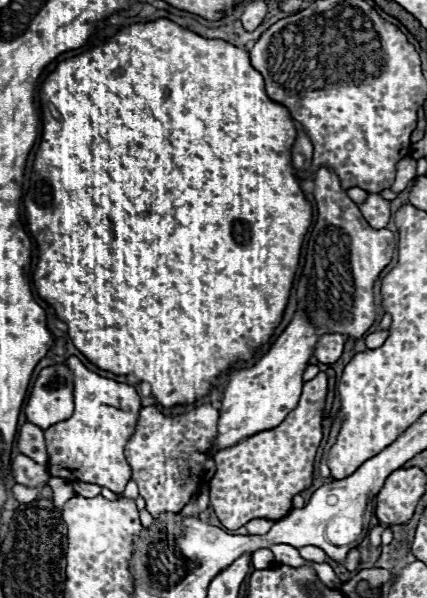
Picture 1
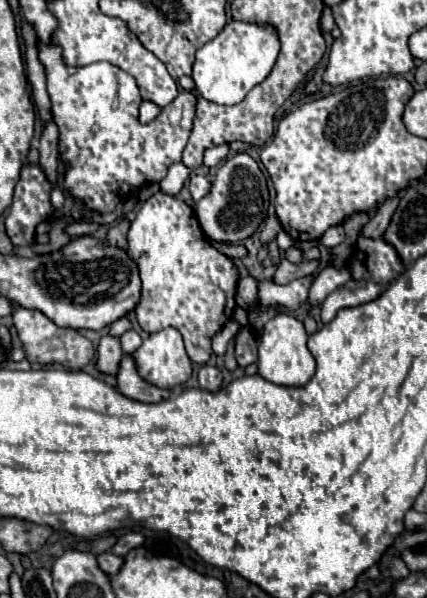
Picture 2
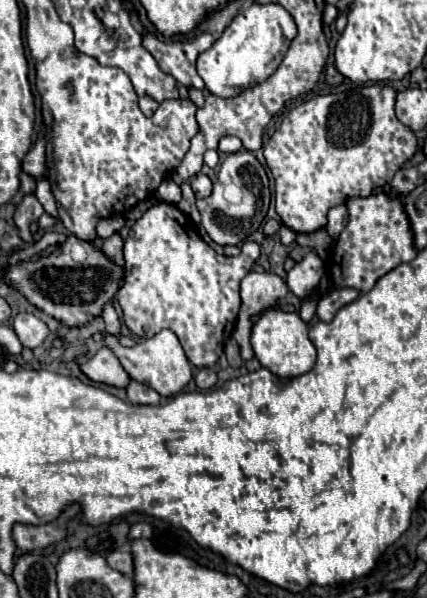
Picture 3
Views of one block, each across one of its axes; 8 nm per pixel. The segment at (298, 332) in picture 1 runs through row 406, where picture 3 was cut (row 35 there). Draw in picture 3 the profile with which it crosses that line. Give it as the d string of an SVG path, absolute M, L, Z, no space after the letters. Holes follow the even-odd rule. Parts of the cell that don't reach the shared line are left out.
M250 6L248 10L242 10L226 26L224 34L206 52L198 56L198 74L210 94L220 98L232 98L242 90L264 82L280 66L294 36L296 24L282 6Z

